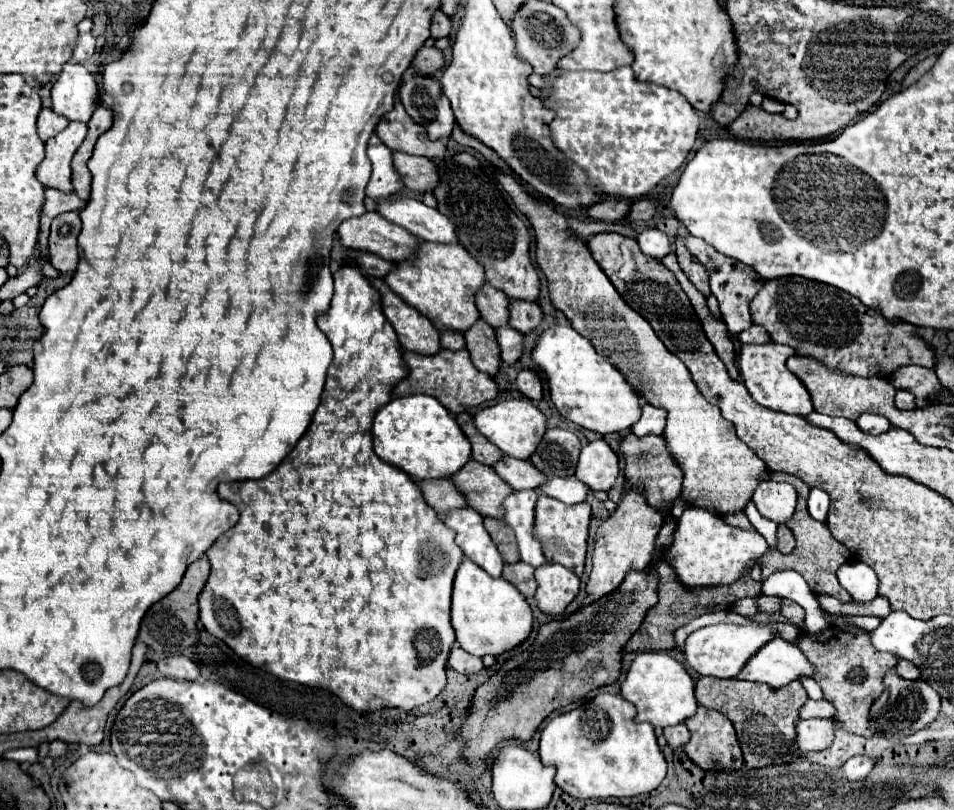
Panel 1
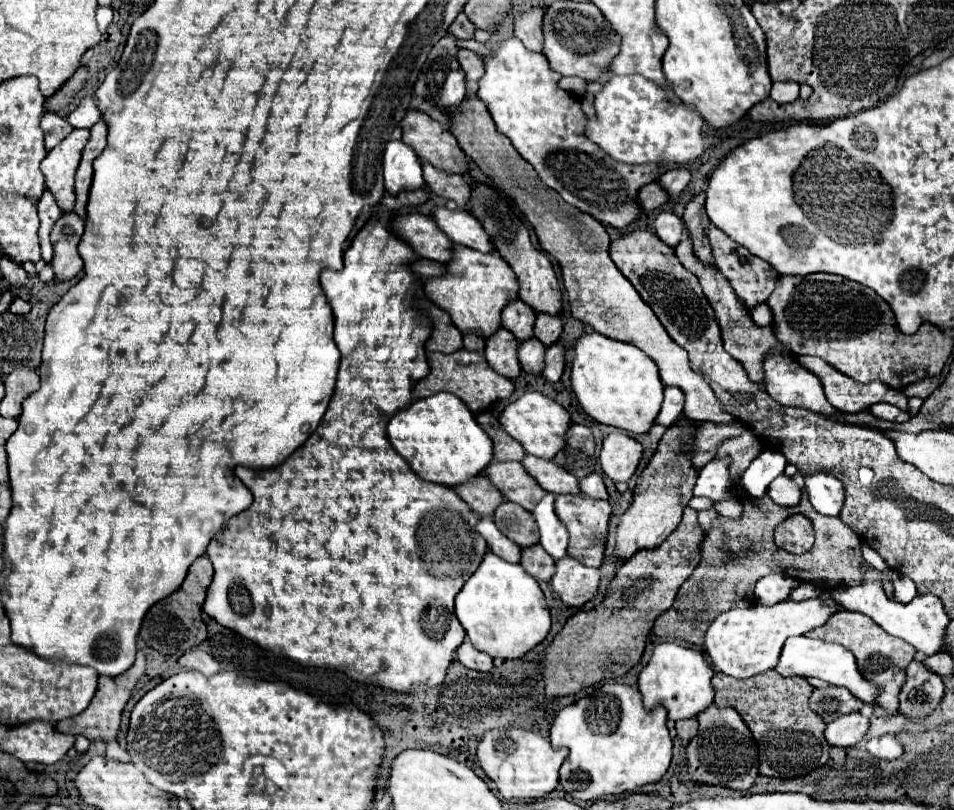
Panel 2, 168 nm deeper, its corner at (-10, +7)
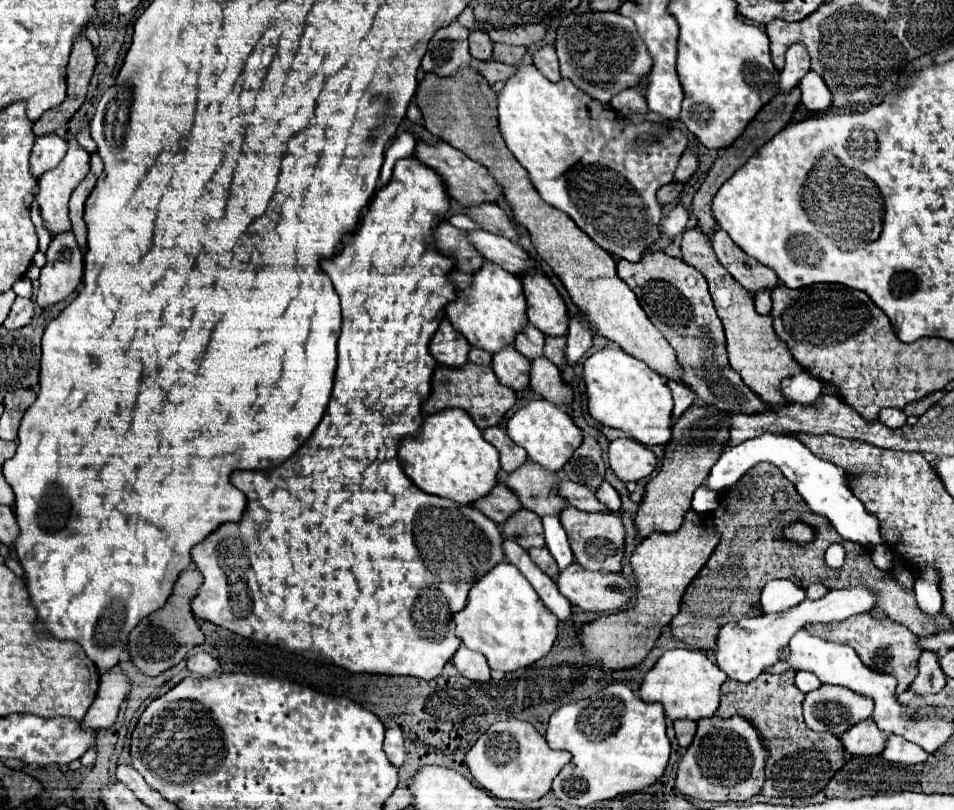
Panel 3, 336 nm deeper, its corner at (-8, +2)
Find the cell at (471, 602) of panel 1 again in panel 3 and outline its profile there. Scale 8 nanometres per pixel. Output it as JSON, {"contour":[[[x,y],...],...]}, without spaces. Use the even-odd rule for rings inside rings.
{"contour":[[[508,562],[496,564],[470,588],[468,602],[454,614],[454,622],[462,644],[484,654],[490,668],[502,672],[514,672],[540,660],[558,634],[558,618],[548,612],[522,572]]]}

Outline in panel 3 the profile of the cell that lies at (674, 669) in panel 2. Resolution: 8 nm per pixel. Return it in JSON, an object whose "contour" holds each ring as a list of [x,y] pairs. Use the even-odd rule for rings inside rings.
{"contour":[[[672,648],[666,650],[654,668],[646,674],[640,686],[640,698],[644,702],[660,702],[668,720],[702,720],[716,714],[720,704],[720,686],[726,680],[726,674],[700,650]]]}

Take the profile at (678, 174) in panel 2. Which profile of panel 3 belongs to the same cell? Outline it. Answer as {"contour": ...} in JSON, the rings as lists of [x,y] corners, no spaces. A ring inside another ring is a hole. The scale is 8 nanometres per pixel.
{"contour":[[[686,150],[686,152],[682,154],[682,158],[680,158],[678,168],[676,168],[674,182],[688,182],[688,180],[690,180],[690,176],[694,174],[696,166],[698,166],[698,158],[696,158],[692,152],[688,152],[688,150]]]}

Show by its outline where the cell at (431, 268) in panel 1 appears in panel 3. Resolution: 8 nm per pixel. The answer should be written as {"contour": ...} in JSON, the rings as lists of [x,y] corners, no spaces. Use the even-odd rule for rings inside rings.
{"contour":[[[484,260],[482,268],[472,278],[472,286],[464,292],[458,292],[456,300],[446,306],[446,318],[472,346],[488,350],[492,354],[502,350],[504,346],[512,344],[516,332],[520,332],[528,324],[526,298],[520,278]]]}

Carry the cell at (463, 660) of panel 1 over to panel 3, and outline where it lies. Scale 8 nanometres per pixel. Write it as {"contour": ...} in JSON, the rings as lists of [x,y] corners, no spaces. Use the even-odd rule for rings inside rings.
{"contour":[[[460,644],[460,648],[452,656],[452,664],[458,668],[458,672],[462,676],[466,676],[470,680],[486,682],[490,678],[490,666],[488,666],[486,658],[480,652],[468,650],[464,644]]]}

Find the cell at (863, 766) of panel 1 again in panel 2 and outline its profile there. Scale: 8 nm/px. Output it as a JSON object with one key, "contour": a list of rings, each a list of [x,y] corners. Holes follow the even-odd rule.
{"contour":[[[882,735],[870,739],[866,743],[866,751],[878,759],[898,759],[904,753],[904,747],[894,735]]]}

